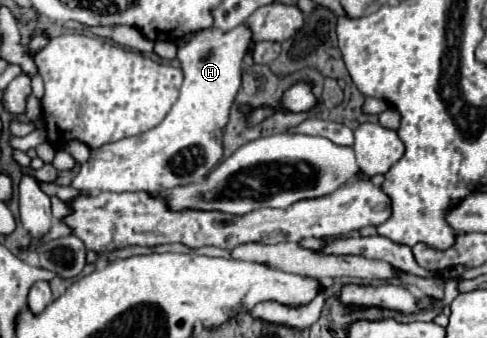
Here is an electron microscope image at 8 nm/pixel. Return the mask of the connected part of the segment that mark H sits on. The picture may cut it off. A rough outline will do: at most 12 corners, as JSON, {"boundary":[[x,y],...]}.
{"boundary":[[251,29],[177,53],[163,123],[91,149],[79,191],[159,193],[205,179],[241,87]]}

